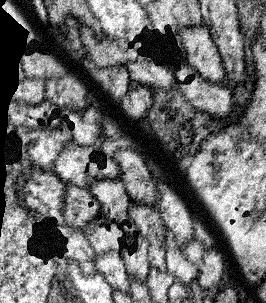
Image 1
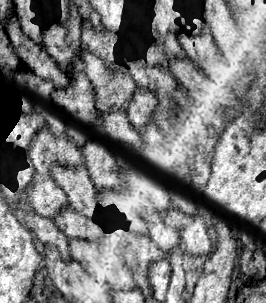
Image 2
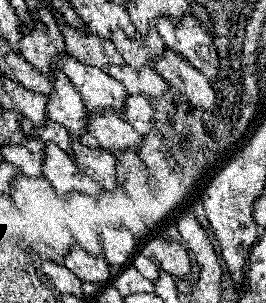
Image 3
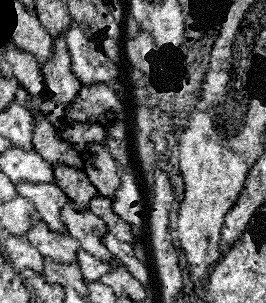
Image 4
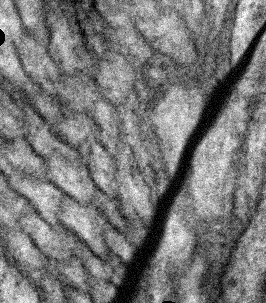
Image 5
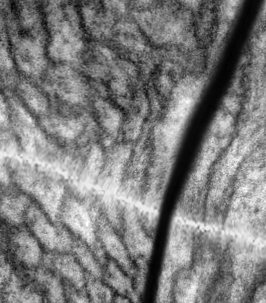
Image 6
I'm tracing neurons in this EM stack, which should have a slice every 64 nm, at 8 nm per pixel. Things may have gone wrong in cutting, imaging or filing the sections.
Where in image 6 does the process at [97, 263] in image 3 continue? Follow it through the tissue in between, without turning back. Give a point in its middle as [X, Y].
[57, 239]

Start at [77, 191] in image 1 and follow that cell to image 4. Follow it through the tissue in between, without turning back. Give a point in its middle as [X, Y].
[15, 217]

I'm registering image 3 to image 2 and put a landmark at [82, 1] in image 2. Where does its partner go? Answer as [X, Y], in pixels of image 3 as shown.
[66, 21]

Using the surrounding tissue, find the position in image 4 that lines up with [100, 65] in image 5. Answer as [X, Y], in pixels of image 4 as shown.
[110, 67]

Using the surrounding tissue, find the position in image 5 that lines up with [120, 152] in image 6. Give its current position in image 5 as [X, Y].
[119, 148]

